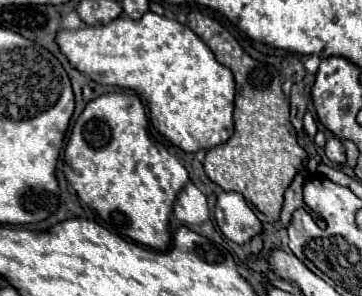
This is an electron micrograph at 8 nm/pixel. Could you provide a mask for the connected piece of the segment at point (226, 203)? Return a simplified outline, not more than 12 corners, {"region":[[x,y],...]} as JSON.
{"region":[[240,193],[218,195],[214,217],[238,245],[262,233]]}

